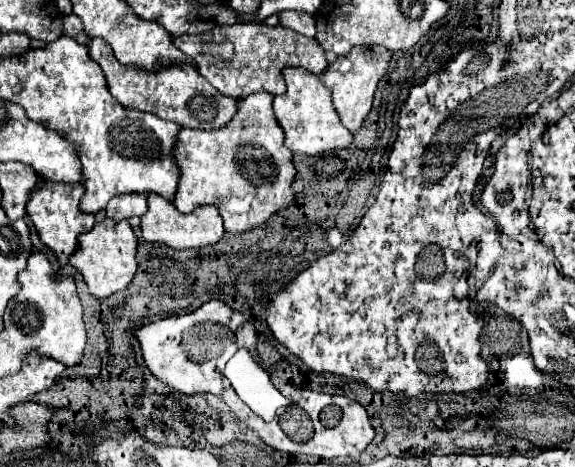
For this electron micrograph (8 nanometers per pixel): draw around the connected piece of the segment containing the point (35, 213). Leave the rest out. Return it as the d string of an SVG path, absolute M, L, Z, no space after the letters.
M40 179L38 187L30 193L30 201L26 205L28 217L32 219L42 243L56 253L62 265L68 263L68 257L78 247L78 235L84 231L90 231L94 227L94 215L86 215L78 209L80 197L84 195L84 185L68 185L68 183L54 183Z

